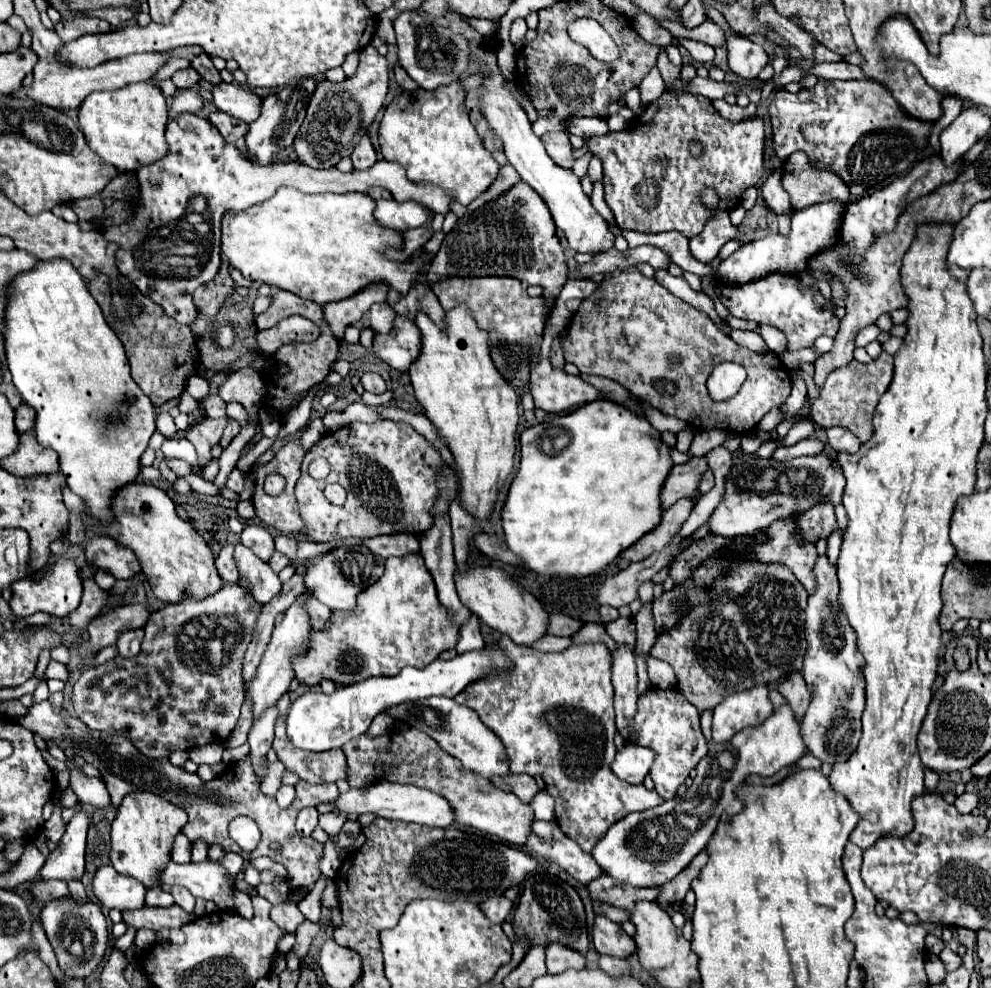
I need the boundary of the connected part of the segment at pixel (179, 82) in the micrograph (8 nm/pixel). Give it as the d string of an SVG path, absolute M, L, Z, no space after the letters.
M188 67L188 69L180 69L180 71L176 71L174 77L172 77L172 81L176 83L176 87L186 89L186 87L196 85L196 83L200 81L200 75L198 75L198 71L196 71L194 67Z

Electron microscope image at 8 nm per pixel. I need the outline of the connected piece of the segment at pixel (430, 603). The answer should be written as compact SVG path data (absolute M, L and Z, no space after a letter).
M410 553L404 557L388 557L384 575L358 595L358 605L352 611L334 611L330 621L322 631L312 631L308 653L294 659L296 679L304 685L320 685L322 679L332 679L336 685L352 685L370 677L392 677L398 675L406 665L424 669L442 651L454 649L460 635L460 627L448 623L448 611L438 603L434 579L424 567L420 553Z

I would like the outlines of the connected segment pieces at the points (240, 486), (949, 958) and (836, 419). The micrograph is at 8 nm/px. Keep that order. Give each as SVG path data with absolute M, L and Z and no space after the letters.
M234 468L230 473L226 487L233 490L236 493L241 493L244 489L245 476L237 468Z
M944 947L944 951L940 953L940 961L944 963L944 967L946 967L946 971L952 971L952 969L958 969L960 965L962 965L962 959L954 953L954 951L950 951L948 947Z
M882 353L878 359L870 363L858 363L856 359L850 361L846 367L836 369L828 375L818 399L812 403L810 413L812 419L822 425L824 429L828 427L846 427L850 429L860 441L868 441L872 437L872 413L874 407L878 405L880 395L888 389L892 381L894 365L892 365L892 355Z

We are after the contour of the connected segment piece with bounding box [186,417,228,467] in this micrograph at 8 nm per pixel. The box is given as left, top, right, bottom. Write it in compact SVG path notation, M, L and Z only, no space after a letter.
M222 417L222 419L202 419L198 421L196 425L192 425L186 433L186 439L196 447L196 453L198 453L198 461L200 465L204 467L212 457L210 457L210 447L216 445L222 437L222 431L228 423L228 417Z

